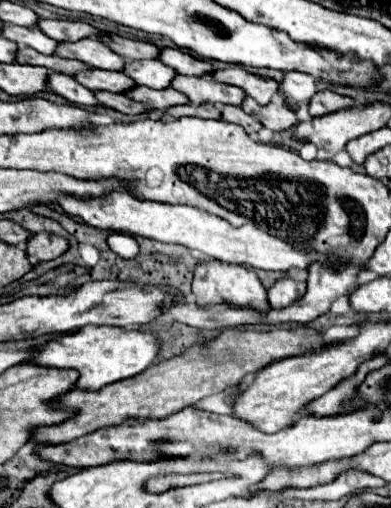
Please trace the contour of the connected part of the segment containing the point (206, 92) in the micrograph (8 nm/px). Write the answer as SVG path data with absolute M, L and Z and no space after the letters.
M183 77L175 79L173 89L185 93L193 105L213 103L213 105L241 105L245 101L245 91L235 85L225 85L207 77Z

